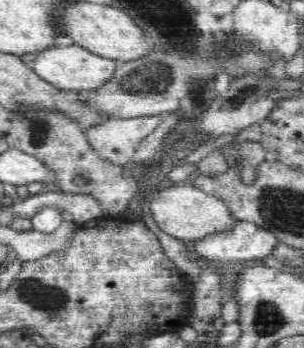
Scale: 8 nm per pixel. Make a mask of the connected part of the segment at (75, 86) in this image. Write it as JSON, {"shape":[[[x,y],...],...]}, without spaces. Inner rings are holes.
{"shape":[[[61,43],[60,46],[38,52],[33,60],[32,69],[40,78],[62,90],[90,91],[106,85],[120,64],[123,62],[98,56],[80,46]]]}

